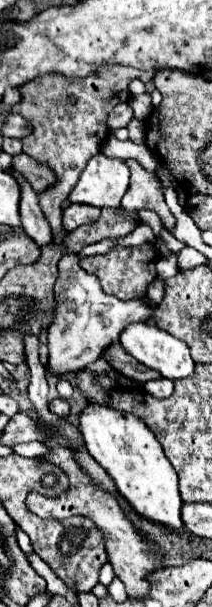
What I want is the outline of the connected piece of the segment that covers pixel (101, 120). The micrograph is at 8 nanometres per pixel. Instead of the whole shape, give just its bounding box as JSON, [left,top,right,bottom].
[19,65,155,243]

